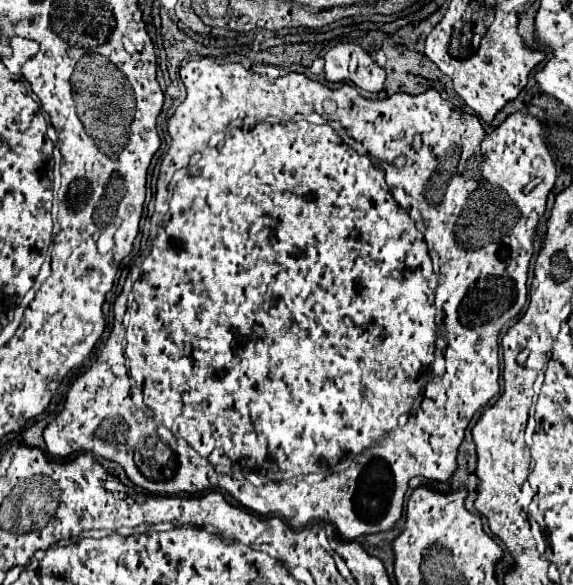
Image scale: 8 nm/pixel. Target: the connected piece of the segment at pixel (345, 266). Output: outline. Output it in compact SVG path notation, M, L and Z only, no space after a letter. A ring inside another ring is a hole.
M201 57L201 59L193 59L193 61L189 61L189 63L187 63L187 65L185 65L185 67L183 67L183 69L181 69L181 71L179 71L179 77L181 77L181 81L183 81L183 85L185 85L185 89L187 89L187 97L185 97L185 101L183 101L183 103L181 103L181 105L179 105L179 107L177 107L177 109L175 109L175 113L173 113L173 115L171 115L171 119L169 119L169 123L167 123L167 133L169 133L169 137L171 137L171 143L169 143L169 151L167 151L167 153L165 153L165 155L163 155L163 161L161 161L161 169L159 169L159 177L157 177L157 187L155 187L155 189L157 189L157 191L155 191L155 197L154 197L154 211L153 211L153 214L152 214L152 216L151 216L151 218L150 218L150 225L151 225L151 232L152 232L152 234L153 234L153 238L150 238L150 239L149 239L149 241L150 241L150 244L151 244L151 251L149 251L149 255L147 255L147 257L145 257L145 261L143 261L143 267L141 267L141 269L143 269L143 273L141 273L141 279L139 279L139 283L137 283L137 285L135 285L135 307L131 307L131 306L132 306L132 303L133 303L133 301L134 301L134 294L133 294L133 292L132 292L132 289L133 289L133 282L132 282L132 280L131 280L131 279L130 279L130 276L128 276L128 277L127 277L127 279L126 279L126 280L125 280L125 283L124 283L124 286L123 286L123 289L122 289L122 292L121 292L121 293L120 293L120 294L119 294L119 295L118 295L118 296L117 296L117 298L116 298L116 300L115 300L115 302L114 302L114 304L113 304L113 313L114 313L114 322L113 322L113 327L112 327L112 329L111 329L111 333L109 333L109 339L107 339L107 341L105 341L105 347L103 347L103 349L101 349L101 353L99 353L99 355L97 355L97 359L95 359L95 363L93 363L93 365L91 365L91 367L89 367L89 369L87 369L87 371L85 371L85 373L81 373L81 375L79 375L79 377L77 377L77 379L75 379L75 381L73 381L73 385L71 385L71 387L69 387L69 391L67 391L67 395L65 395L65 403L63 403L63 409L61 409L61 413L59 413L59 415L57 415L57 417L55 417L55 421L51 421L51 423L49 423L49 425L47 425L47 427L45 427L45 431L43 431L43 437L45 437L45 445L47 445L47 451L49 451L49 453L51 453L51 455L53 455L53 457L59 457L59 459L65 459L65 457L69 457L69 455L73 455L73 453L79 453L79 451L91 451L91 453L95 453L95 455L99 455L99 457L103 457L103 459L109 459L109 461L115 461L115 463L119 463L119 465L121 465L121 467L123 467L123 469L125 469L125 473L127 473L127 475L129 475L129 479L131 479L131 481L133 481L133 483L135 483L135 485L139 485L139 487L143 487L143 489L147 489L147 491L149 491L149 493L155 493L155 495L177 495L177 493L197 493L197 491L205 491L205 489L209 489L209 487L213 487L213 481L215 481L215 487L219 487L219 489L225 489L225 491L227 491L227 493L229 493L229 495L231 495L231 497L233 497L233 499L237 499L237 501L239 501L239 503L241 503L241 505L243 505L243 507L247 507L247 509L251 509L251 511L255 511L255 513L261 513L261 515L279 515L279 517L285 517L285 519L287 519L287 523L289 523L289 525L291 525L291 527L295 527L295 529L299 529L299 527L305 527L305 525L307 525L307 523L309 523L309 521L315 521L315 519L319 519L319 521L329 521L329 523L333 523L333 525L335 525L335 527L337 527L337 531L339 531L339 533L341 533L341 535L343 535L343 537L345 537L345 539L355 539L355 537L359 537L359 535L369 535L369 533L381 533L381 531L389 531L389 529L393 529L393 525L395 525L395 523L397 523L397 521L399 521L399 519L401 519L401 515L403 515L403 503L405 503L405 495L407 495L407 481L409 481L409 479L411 479L411 477L425 477L425 479L433 479L433 481L447 481L447 479L449 479L449 477L451 477L451 475L453 475L453 471L455 471L455 469L457 469L457 449L459 449L459 445L461 445L461 441L463 441L463 431L465 431L465 429L467 429L467 425L469 425L469 421L471 421L471 417L473 417L473 415L475 415L475 413L477 413L477 411L479 411L479 409L481 409L481 407L485 407L485 405L487 405L487 403L489 403L489 401L491 401L491 399L493 399L493 397L495 397L495 395L497 395L497 393L499 393L499 353L497 353L497 339L499 339L499 333L501 333L501 329L503 329L503 325L505 325L505 323L507 323L507 321L509 321L509 319L513 319L513 317L517 317L517 315L519 315L519 313L521 313L521 309L523 309L523 306L524 306L524 305L525 305L525 304L526 304L526 302L527 302L527 300L528 300L528 295L529 295L529 290L528 290L528 288L527 288L527 287L528 287L528 286L527 286L527 280L528 280L528 273L529 273L529 264L530 264L530 263L531 263L531 259L532 259L532 257L533 257L533 255L534 255L534 253L535 253L535 251L534 251L534 246L533 246L533 237L534 237L534 235L535 235L535 230L536 230L536 227L537 227L537 223L539 223L539 217L541 217L541 215L543 215L543 213L545 213L545 203L547 203L547 195L549 195L549 191L551 191L551 189L553 189L553 183L555 183L555 177L557 177L557 171L555 171L555 161L553 161L553 157L551 157L551 155L549 155L549 149L547 149L547 143L545 143L545 139L543 139L543 129L541 129L541 123L539 123L539 121L537 121L537 119L533 119L533 117L531 117L531 115L527 115L527 113L513 113L513 115L509 115L509 117L507 117L507 119L505 119L505 121L503 121L503 123L501 123L501 125L499 125L499 127L497 127L497 129L495 129L495 131L491 131L491 133L487 133L487 131L485 131L485 127L483 127L483 125L481 125L481 123L479 123L479 119L477 119L477 117L475 117L475 115L465 115L465 113L463 113L463 111L459 111L459 109L455 109L455 107L453 107L453 105L449 105L449 103L447 103L447 101L445 101L445 99L441 99L441 95L439 95L439 93L437 93L437 91L435 91L435 89L429 89L429 91L425 91L425 93L421 93L421 95L407 95L407 93L397 93L397 95L391 95L391 97L387 97L387 99L363 99L363 97L361 97L361 95L359 95L359 93L357 93L357 91L355 91L355 89L353 89L353 87L351 87L351 85L345 85L345 87L341 87L341 89L337 89L337 101L335 101L335 103L337 103L337 105L339 105L339 109L343 109L343 111L347 111L347 113L345 113L345 117L349 117L349 121L347 121L347 125L345 125L345 129L347 129L347 131L349 131L349 133L351 133L351 135L353 135L353 137L355 137L355 139L357 139L357 141L359 141L359 142L357 142L357 141L355 141L355 140L353 140L353 139L352 139L352 138L351 138L351 137L349 137L349 136L348 136L348 134L347 134L347 131L346 131L346 130L345 130L345 129L344 129L344 128L342 128L342 127L341 127L341 125L340 125L340 124L339 124L339 123L338 123L338 122L335 122L335 121L326 121L326 120L325 120L325 119L324 119L324 118L323 118L323 117L322 117L322 116L320 116L320 115L323 115L323 101L325 101L325 99L331 99L331 101L333 101L333 91L331 91L331 89L327 89L327 87L325 87L325 85L323 85L323 83L319 83L319 81L311 81L311 79L307 79L307 77L305 77L305 75L299 75L299 73L287 73L287 75L285 75L285 77L277 77L277 79L269 79L269 77L265 77L265 75L257 75L257 73L249 73L249 71L247 71L247 69L243 69L243 67L241 67L241 65L239 65L239 63L229 63L229 65L219 65L219 63L215 63L215 61L211 61L211 59L207 59L207 57ZM368 151L369 151L369 155L371 155L371 157L375 157L375 159L379 159L379 161L378 161L378 160L374 160L374 161L373 161L373 163L371 163L371 161L369 161L369 157L365 157L365 155L366 155L366 154L367 154L367 153L368 153ZM397 157L403 157L403 159L405 159L405 163L403 163L403 167L401 167L401 169L399 169L399 175L401 175L401 177L403 177L403 181L401 181L401 187L403 187L403 189L405 189L405 191L407 191L407 195L409 195L409 197L413 197L413 199L415 199L415 201L414 201L414 200L413 200L413 199L409 199L409 198L408 198L408 196L407 196L407 195L406 195L406 194L405 194L405 192L404 192L404 191L403 191L403 190L402 190L402 189L401 189L401 188L399 188L399 187L393 187L393 189L392 189L392 195L393 195L393 196L394 196L394 199L395 199L395 201L396 201L396 202L397 202L397 203L398 203L398 205L397 205L397 203L395 203L395 201L393 201L393 197L391 197L391 189L389 189L389 187L387 187L387 184L388 184L388 185L389 185L389 186L390 186L390 187L391 187L391 188L392 188L392 185L393 185L393 184L394 184L394 182L395 182L395 180L396 180L396 178L395 178L395 176L394 176L394 174L388 174L388 169L389 169L389 168L393 168L393 161L395 161L395 159L397 159ZM435 307L436 307L436 316L445 316L445 319L443 319L443 325L441 325L441 326L439 326L439 328L440 328L440 330L441 330L441 337L442 337L442 338L443 338L443 339L445 339L445 341L447 341L447 347L445 347L445 351L443 351L443 355L445 355L445 365L447 365L447 367L445 367L445 373L443 373L443 375L441 375L441 377L435 377L435 379L431 379L431 381L429 381L429 383L427 383L427 379L429 379L429 363L431 363L431 361L433 361L433 353L435 353L435 341L437 341L437 337L439 337L439 331L437 331L437 325L435 325ZM205 389L211 389L211 391L207 391L207 399L209 399L209 401L207 401L207 403L209 403L209 405L213 405L213 407L205 407ZM421 389L423 389L423 399L421 399L421 403L419 403L419 405L417 405L417 407L413 407L413 409L411 409L411 405L413 405L413 403L415 403L415 401L417 401L417 397L419 397L419 395L421 395ZM409 409L411 409L411 415L409 415L409 419L407 419L407 423L405 423L405 425L403 425L403 427L397 427L397 419L399 419L399 415L403 415L403 413L409 413ZM361 445L365 445L365 447L369 447L369 449L365 449L365 451L363 451L363 453L361 453L361 455L359 455L359 457L357 457L357 459L353 459L353 457L349 457L349 453L353 453L353 447L361 447ZM343 459L353 459L353 463L351 463L351 465L349 465L349 467L347 467L347 469L345 469L345 471L341 471L341 472L336 472L336 471L334 471L334 470L333 470L333 465L337 465L337 463L339 463L339 461L343 461ZM221 465L227 465L227 467L231 467L231 469L232 469L232 471L234 471L234 472L235 472L235 471L243 471L243 473L261 473L261 475L265 475L265 477L269 477L269 479L273 479L273 481L269 481L269 483L265 483L265 485L261 485L261 487L255 487L255 485L251 485L251 483L249 483L249 481L237 481L237 473L225 473L225 469L221 469Z

